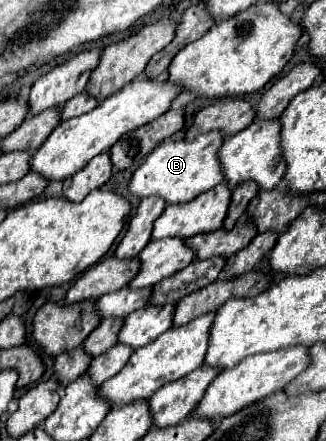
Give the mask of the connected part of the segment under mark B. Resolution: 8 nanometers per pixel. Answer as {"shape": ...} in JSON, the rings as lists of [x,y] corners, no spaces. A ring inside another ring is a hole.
{"shape":[[[210,131],[194,137],[192,141],[164,141],[160,143],[148,157],[146,161],[134,171],[132,181],[130,181],[130,191],[138,195],[140,199],[158,195],[164,197],[166,203],[188,203],[206,189],[212,189],[218,183],[224,183],[224,173],[222,165],[218,159],[218,151],[224,143],[224,137],[220,131]]]}

